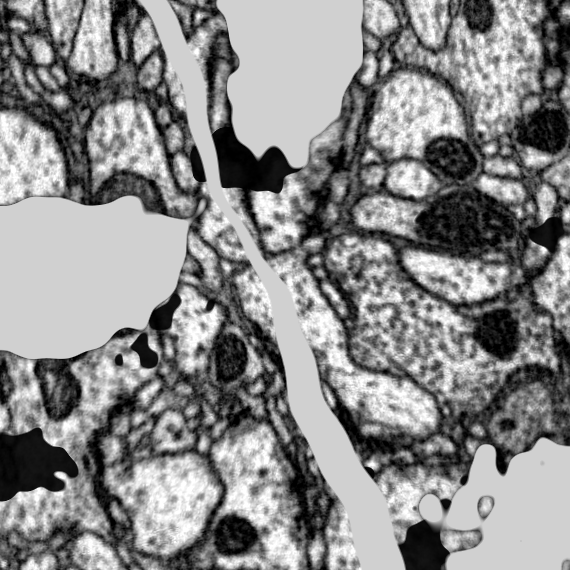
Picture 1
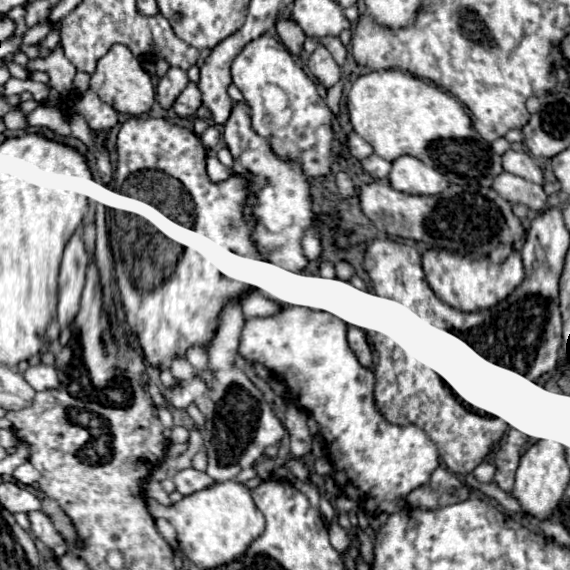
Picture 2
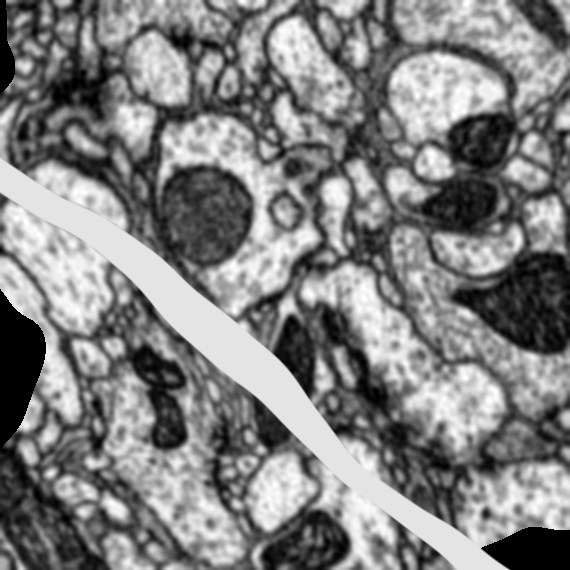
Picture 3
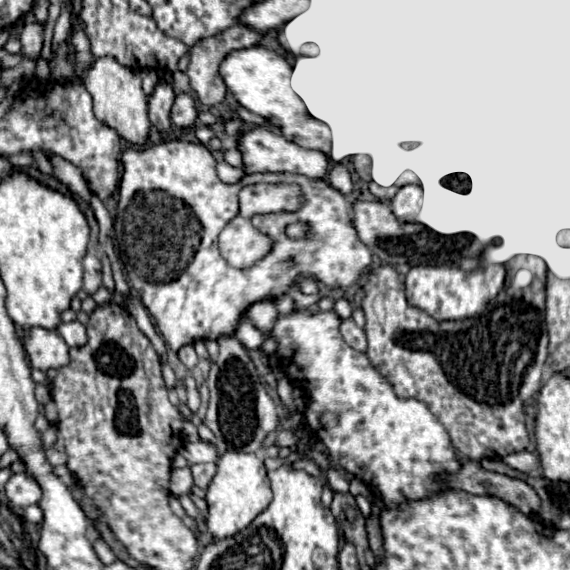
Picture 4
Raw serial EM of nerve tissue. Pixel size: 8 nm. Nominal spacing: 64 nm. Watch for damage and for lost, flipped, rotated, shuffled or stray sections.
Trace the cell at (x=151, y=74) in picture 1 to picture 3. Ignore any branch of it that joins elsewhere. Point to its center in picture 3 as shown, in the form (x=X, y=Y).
(x=229, y=87)

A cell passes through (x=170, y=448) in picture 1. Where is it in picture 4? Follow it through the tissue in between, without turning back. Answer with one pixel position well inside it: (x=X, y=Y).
(x=201, y=472)

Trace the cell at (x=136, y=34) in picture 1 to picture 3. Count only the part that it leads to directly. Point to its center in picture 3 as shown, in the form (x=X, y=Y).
(x=210, y=67)

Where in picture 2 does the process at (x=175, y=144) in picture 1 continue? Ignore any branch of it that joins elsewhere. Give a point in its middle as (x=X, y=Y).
(x=210, y=138)

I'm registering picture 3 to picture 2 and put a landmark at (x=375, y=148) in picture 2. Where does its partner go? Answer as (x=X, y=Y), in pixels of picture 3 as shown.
(x=406, y=132)

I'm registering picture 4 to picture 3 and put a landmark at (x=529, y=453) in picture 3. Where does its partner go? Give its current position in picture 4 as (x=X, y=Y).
(x=470, y=484)

